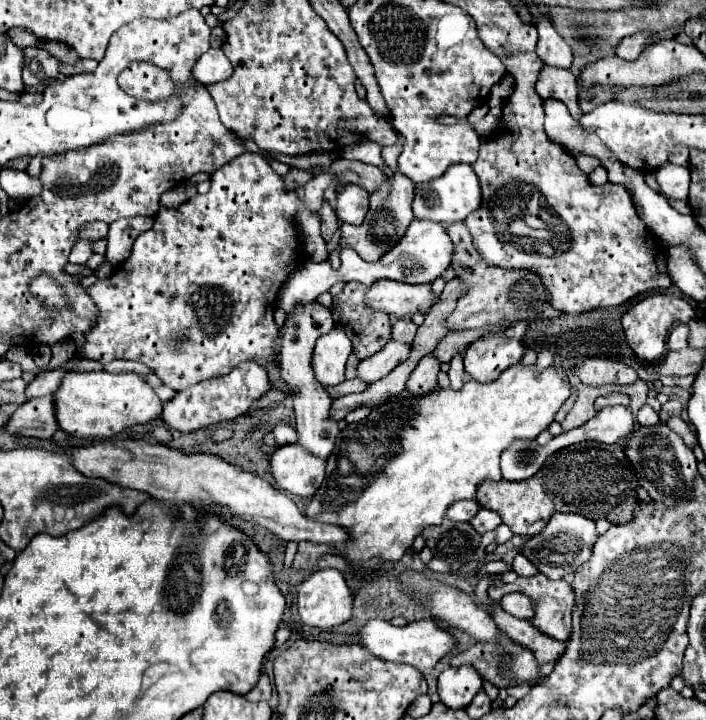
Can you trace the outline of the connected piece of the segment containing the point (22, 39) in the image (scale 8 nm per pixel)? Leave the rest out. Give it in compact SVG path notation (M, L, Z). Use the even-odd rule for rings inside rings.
M14 28L8 32L8 36L12 38L12 42L18 46L18 48L26 48L26 46L38 46L38 40L34 38L34 34L26 32L26 30L20 30L20 28Z

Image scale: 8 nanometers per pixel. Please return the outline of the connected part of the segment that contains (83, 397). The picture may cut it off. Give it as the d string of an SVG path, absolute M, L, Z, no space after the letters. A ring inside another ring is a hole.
M68 372L54 396L58 426L80 440L110 438L130 426L146 424L160 418L164 404L154 388L138 374L112 372Z

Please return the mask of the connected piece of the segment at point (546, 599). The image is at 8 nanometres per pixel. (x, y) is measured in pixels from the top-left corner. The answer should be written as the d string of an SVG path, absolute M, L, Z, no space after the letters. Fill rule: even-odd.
M532 576L532 578L518 578L514 584L504 584L500 588L490 588L488 594L494 602L500 602L506 594L512 594L512 592L520 592L524 596L530 598L532 606L534 606L534 616L530 618L530 622L534 624L534 628L542 630L542 634L554 638L554 640L560 640L560 642L566 642L570 638L570 632L572 632L572 608L574 608L574 588L572 584L568 584L566 580L550 580L548 576Z

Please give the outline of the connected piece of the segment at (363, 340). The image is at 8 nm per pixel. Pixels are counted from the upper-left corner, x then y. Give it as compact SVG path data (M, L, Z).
M348 282L346 288L338 296L334 296L334 304L330 308L336 326L342 326L342 330L350 336L354 352L358 354L360 360L370 358L372 354L376 354L378 350L382 350L388 340L392 339L389 315L384 312L370 310L364 304L364 292L366 292L366 288L368 286L364 286L360 282Z

